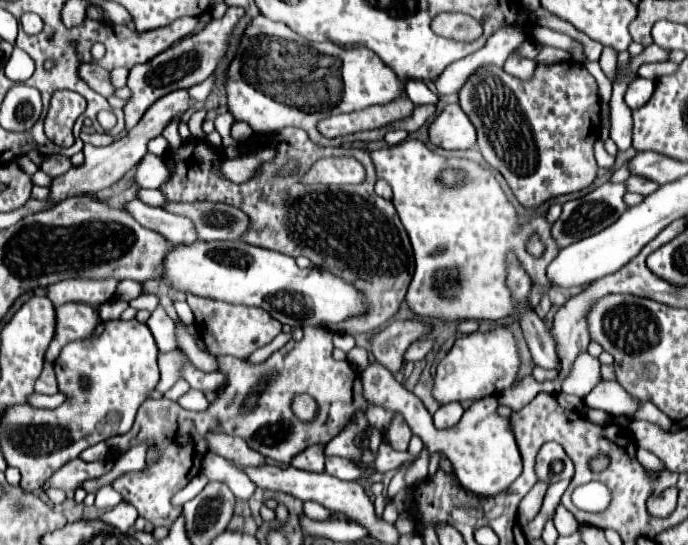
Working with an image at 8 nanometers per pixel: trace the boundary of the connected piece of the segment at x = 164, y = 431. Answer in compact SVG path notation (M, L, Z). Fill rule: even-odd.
M324 326L304 328L304 340L300 342L286 342L280 350L276 350L266 362L262 364L248 364L246 360L232 358L232 356L216 356L218 372L226 376L224 386L218 388L214 402L204 412L192 412L178 406L178 402L160 398L160 400L146 400L138 414L136 422L130 432L122 436L110 438L110 450L116 454L124 454L130 444L150 444L158 448L158 460L146 466L142 472L126 472L112 482L112 488L122 494L126 502L130 502L138 514L150 520L154 526L170 528L174 522L174 508L170 504L172 496L182 490L202 468L202 462L196 458L204 458L208 452L206 434L208 432L224 432L232 436L240 436L248 442L250 448L260 452L262 456L290 464L290 460L302 452L306 446L330 442L354 416L356 410L366 410L366 416L372 426L378 426L382 432L390 424L396 412L388 412L374 404L368 404L362 396L362 382L358 370L352 370L348 362L336 362L332 358L332 348L328 340L316 340L316 334L332 334ZM274 374L274 380L268 388L260 394L258 406L250 414L242 414L240 406L248 390L262 378ZM294 394L310 394L320 404L320 412L312 422L300 422L292 414L292 396Z

